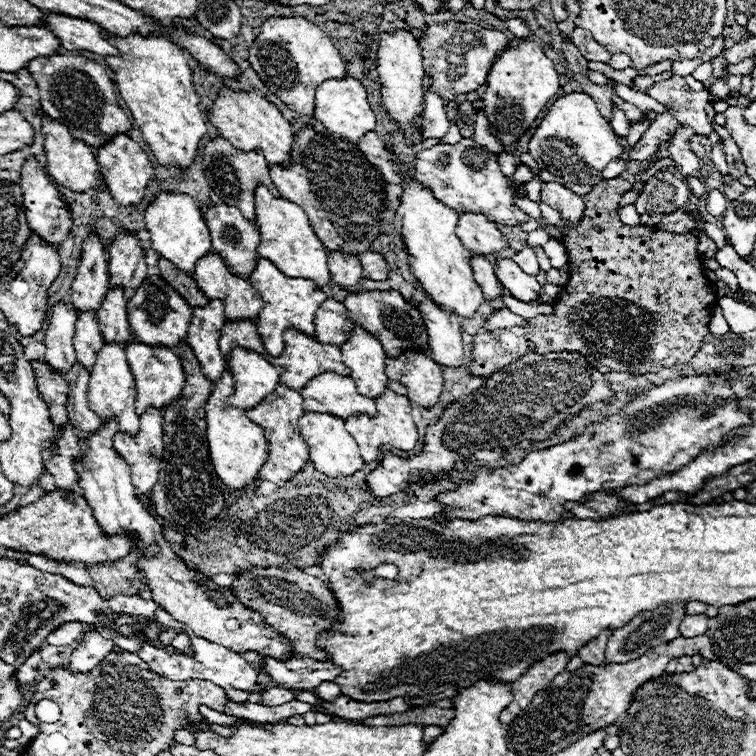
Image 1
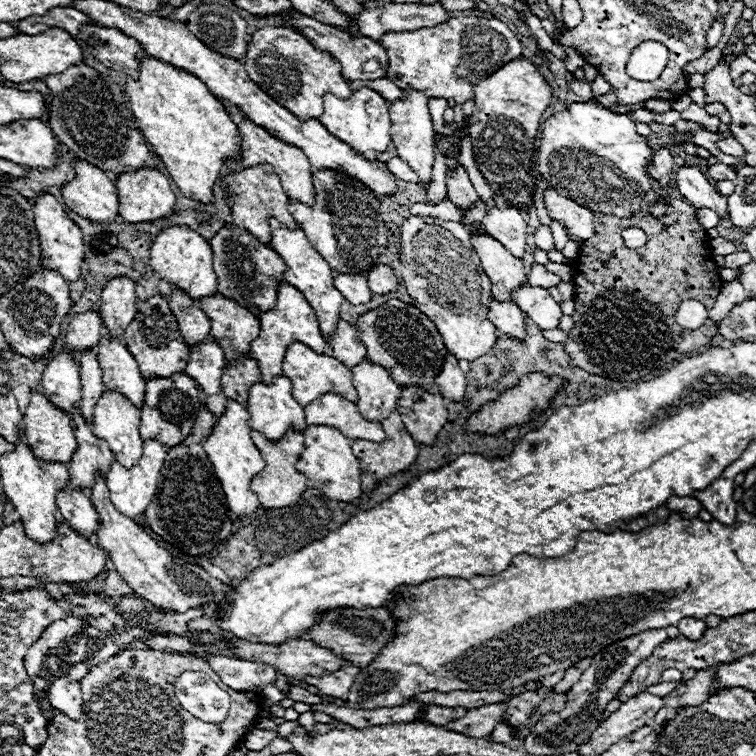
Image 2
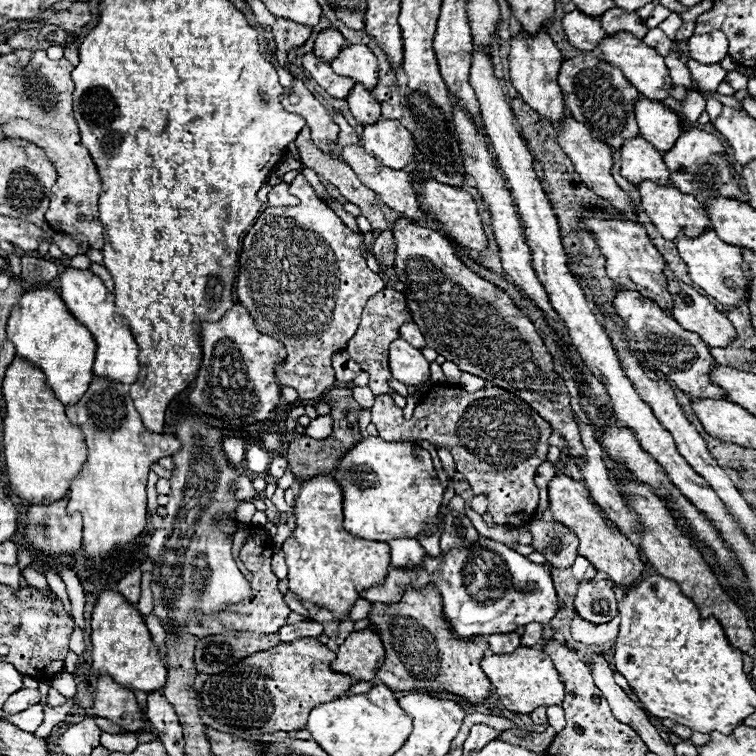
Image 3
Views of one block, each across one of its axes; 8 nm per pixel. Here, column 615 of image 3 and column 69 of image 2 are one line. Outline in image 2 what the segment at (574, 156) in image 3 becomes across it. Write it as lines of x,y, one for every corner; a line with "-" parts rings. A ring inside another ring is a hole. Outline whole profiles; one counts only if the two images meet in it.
74,158
74,170
76,176
62,186
64,204
76,214
96,222
116,220
118,194
114,180
104,170
80,158

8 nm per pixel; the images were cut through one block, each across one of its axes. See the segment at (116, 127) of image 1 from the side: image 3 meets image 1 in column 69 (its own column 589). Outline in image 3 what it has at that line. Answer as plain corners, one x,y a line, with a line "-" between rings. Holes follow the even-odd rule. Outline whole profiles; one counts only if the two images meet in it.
576,56
568,58
560,66
558,84
564,94
564,102
568,112
578,118
578,122
586,122
590,132
596,138
602,138
608,146
622,148
626,138
640,136
636,120
634,120
634,102
640,98
638,90
626,82
620,70
614,70
608,62
602,62
594,56

